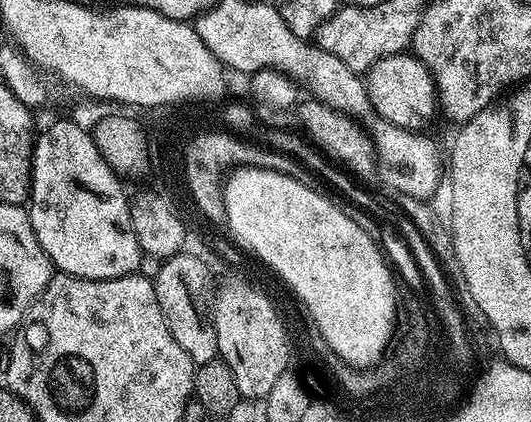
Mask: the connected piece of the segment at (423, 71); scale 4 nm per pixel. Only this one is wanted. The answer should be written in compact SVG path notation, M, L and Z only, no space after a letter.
M403 52L380 60L364 78L366 96L373 113L378 113L383 123L390 123L405 130L425 131L430 117L440 106L440 90L432 71L413 53Z

